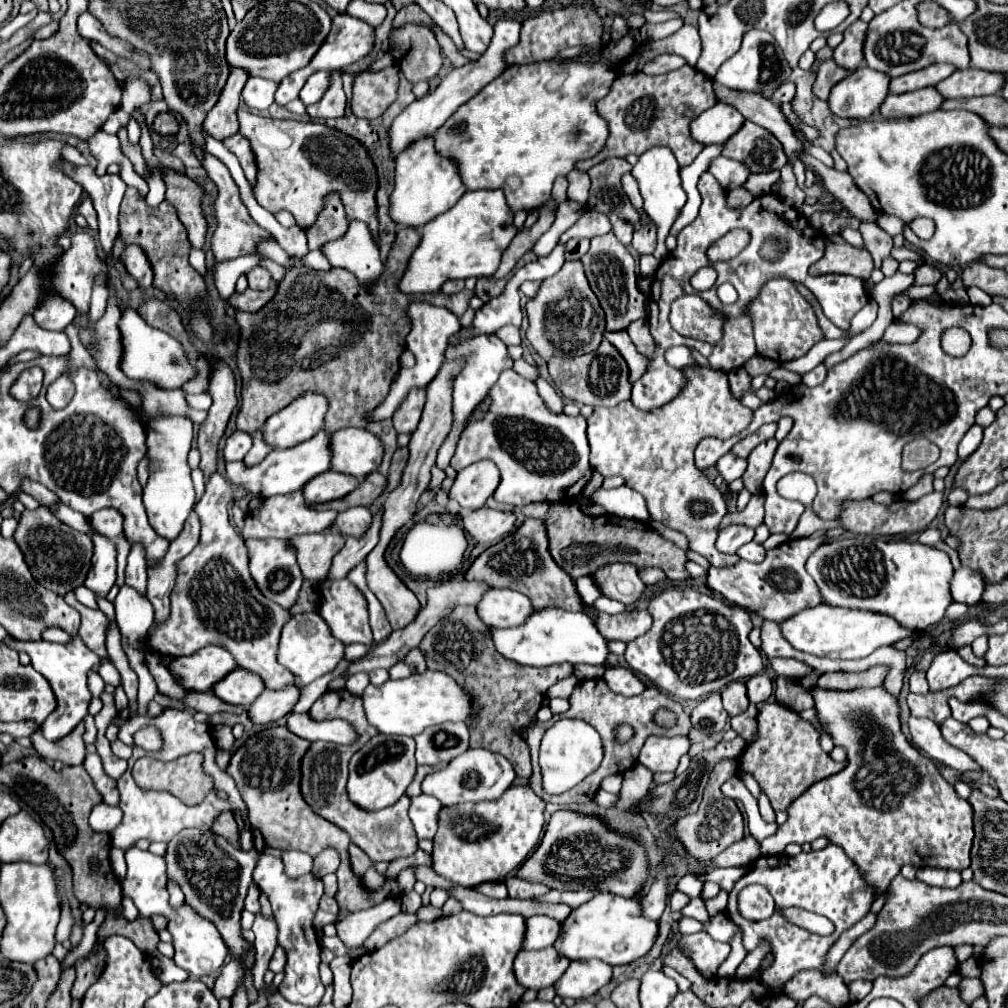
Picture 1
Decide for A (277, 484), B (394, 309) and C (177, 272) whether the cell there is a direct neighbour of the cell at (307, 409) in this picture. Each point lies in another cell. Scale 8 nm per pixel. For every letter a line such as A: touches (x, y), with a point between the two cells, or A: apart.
A: touches (298, 443)
B: touches (296, 399)
C: apart

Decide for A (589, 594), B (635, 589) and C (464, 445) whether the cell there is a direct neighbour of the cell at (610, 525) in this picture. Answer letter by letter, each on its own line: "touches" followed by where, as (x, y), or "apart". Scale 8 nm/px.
A: touches (582, 576)
B: touches (617, 562)
C: touches (561, 500)

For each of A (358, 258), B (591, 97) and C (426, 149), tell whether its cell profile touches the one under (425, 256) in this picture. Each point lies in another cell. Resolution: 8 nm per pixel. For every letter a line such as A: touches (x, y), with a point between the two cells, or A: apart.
A: apart
B: touches (495, 188)
C: touches (444, 212)

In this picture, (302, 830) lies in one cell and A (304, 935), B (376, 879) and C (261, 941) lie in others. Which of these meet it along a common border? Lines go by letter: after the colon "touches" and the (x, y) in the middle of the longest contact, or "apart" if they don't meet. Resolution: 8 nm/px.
A: touches (271, 852)
B: touches (370, 888)
C: apart

